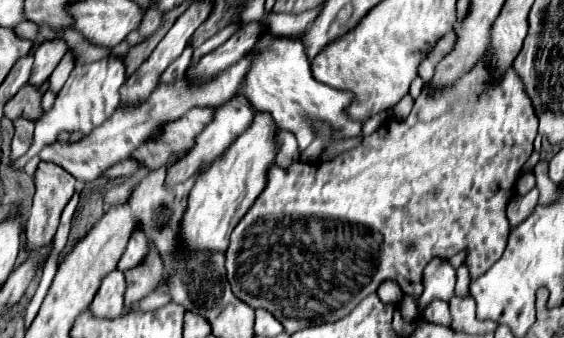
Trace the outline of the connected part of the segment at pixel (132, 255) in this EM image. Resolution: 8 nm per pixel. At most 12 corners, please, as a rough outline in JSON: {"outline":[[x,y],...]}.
{"outline":[[138,231],[130,237],[118,269],[142,265],[150,253],[148,239]]}

